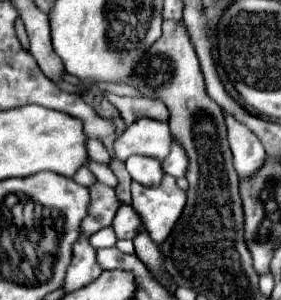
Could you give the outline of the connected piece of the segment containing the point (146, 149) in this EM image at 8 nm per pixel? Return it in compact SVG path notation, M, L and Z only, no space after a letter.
M136 119L126 131L116 139L114 151L116 159L126 161L130 155L148 155L164 161L172 147L172 135L168 123L158 123L154 119Z

